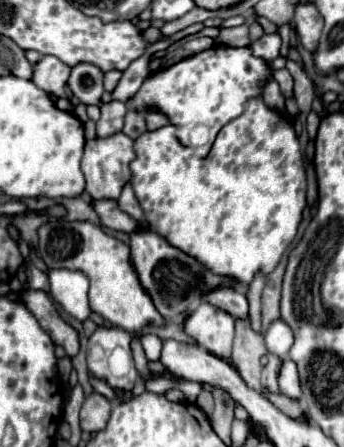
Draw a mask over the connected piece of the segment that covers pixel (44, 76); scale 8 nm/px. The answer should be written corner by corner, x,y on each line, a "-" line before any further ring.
43,56
33,66
33,82
43,88
45,92
51,92
55,96
67,98
71,104
77,106
80,102
75,97
66,94
65,87
69,78
69,66
57,60
55,56

